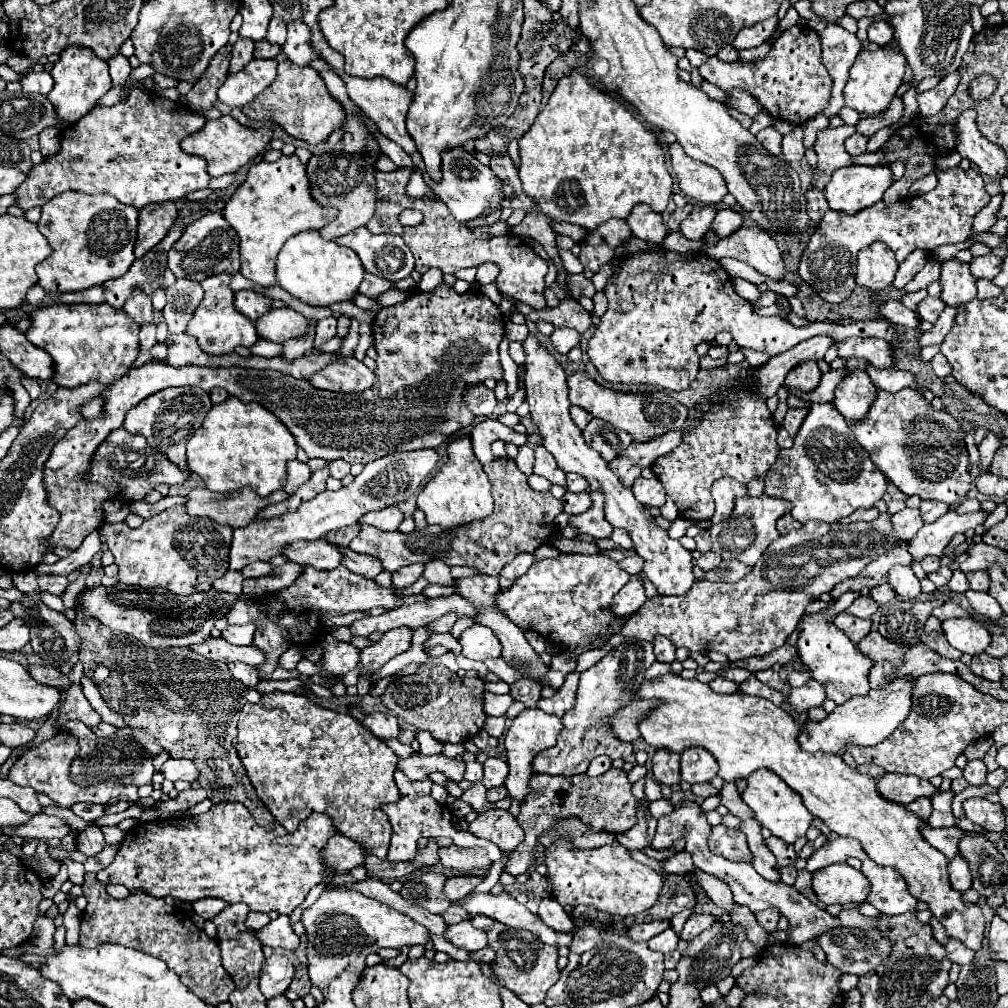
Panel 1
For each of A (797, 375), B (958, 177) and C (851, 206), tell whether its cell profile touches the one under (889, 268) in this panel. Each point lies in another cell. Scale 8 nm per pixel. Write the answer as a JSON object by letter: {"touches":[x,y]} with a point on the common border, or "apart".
{"A":"apart","B":{"touches":[868,246]},"C":"apart"}

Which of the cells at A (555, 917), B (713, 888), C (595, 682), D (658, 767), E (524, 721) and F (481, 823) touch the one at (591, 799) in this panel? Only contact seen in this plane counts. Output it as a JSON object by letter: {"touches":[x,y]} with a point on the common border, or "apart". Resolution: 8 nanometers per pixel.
{"A":"apart","B":"apart","C":{"touches":[558,774]},"D":"apart","E":{"touches":[530,788]},"F":{"touches":[523,837]}}

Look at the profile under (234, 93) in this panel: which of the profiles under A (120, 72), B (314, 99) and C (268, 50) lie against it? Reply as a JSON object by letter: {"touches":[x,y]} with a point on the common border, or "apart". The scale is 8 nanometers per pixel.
{"A":"apart","B":{"touches":[265,89]},"C":{"touches":[263,58]}}

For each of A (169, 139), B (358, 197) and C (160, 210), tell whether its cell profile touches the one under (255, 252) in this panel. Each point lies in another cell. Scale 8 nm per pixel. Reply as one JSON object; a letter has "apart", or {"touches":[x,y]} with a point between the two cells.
{"A":"apart","B":{"touches":[317,201]},"C":"apart"}

